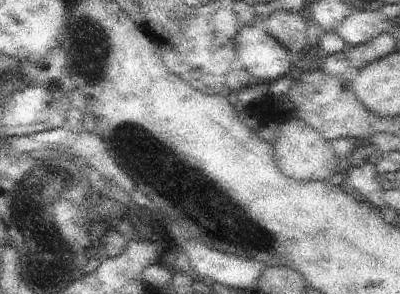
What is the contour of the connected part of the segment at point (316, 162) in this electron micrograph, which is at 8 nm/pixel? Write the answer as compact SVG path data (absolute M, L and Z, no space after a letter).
M297 117L282 123L279 137L273 145L278 165L289 178L302 181L328 181L340 170L340 162L330 142L304 120Z

